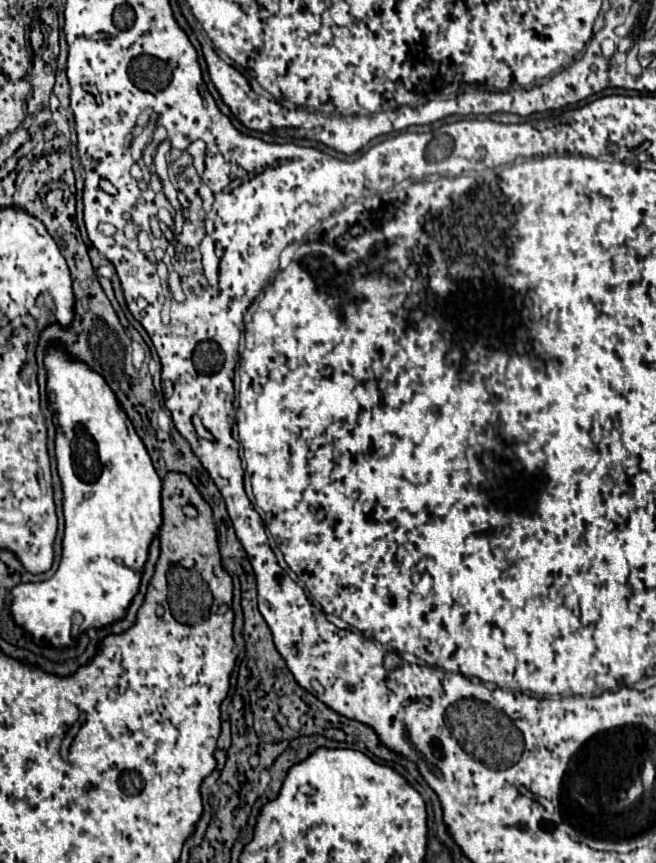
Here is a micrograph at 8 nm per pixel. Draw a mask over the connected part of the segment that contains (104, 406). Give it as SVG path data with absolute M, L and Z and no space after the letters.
M50 349L44 363L48 371L50 411L56 425L56 463L64 489L66 529L62 561L54 577L42 583L20 583L20 587L12 589L12 619L34 643L46 641L50 645L72 645L74 613L84 615L80 633L110 627L126 617L134 595L140 591L148 549L160 531L162 479L158 477L150 455L124 409L98 373L94 373L86 363L70 361L62 349Z

